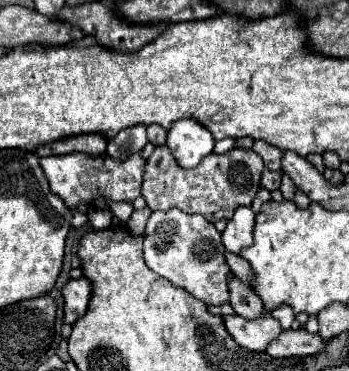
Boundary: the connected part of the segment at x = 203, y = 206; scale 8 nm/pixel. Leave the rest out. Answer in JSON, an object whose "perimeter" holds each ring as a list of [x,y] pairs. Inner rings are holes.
{"perimeter":[[[156,147],[152,157],[146,163],[142,179],[142,197],[146,199],[152,211],[168,211],[172,207],[186,213],[200,213],[212,223],[226,219],[230,221],[234,211],[244,205],[252,205],[254,195],[260,189],[260,175],[264,161],[248,149],[232,149],[224,155],[208,155],[196,169],[180,169],[172,161],[168,147]]]}

